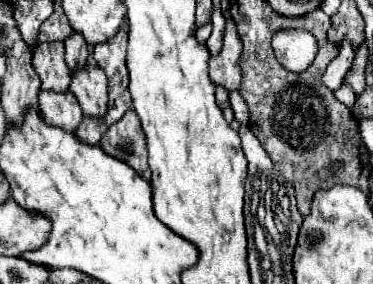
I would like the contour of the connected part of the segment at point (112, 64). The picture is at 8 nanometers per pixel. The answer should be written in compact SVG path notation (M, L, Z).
M128 22L120 26L112 40L94 46L94 60L108 76L108 96L120 100L120 116L132 108L128 94L128 68L126 68L126 42Z

